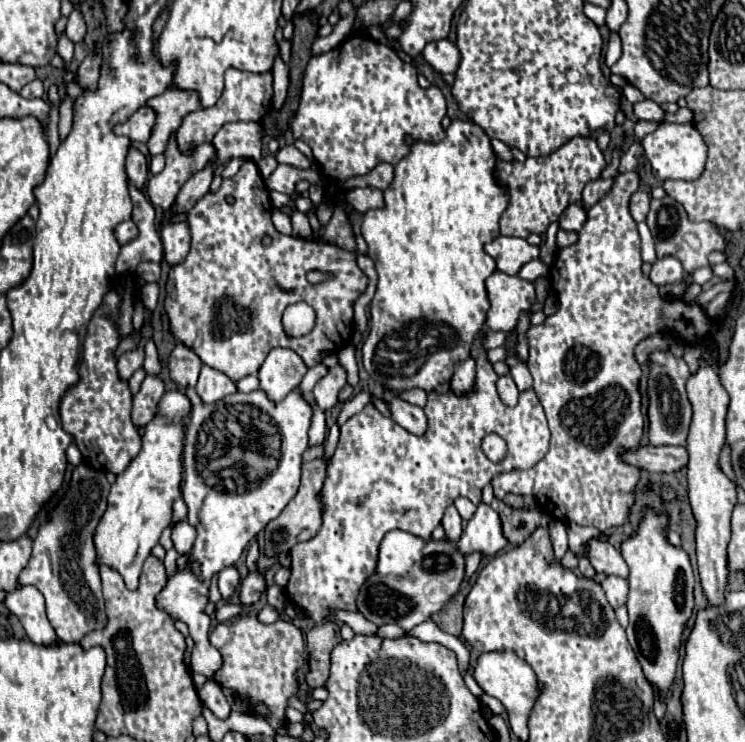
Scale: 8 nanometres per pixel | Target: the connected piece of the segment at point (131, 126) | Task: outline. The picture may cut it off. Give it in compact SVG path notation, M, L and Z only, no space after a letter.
M143 106L137 112L133 112L127 122L115 124L113 132L121 134L121 136L127 136L133 142L147 142L149 136L151 136L153 124L155 124L155 112L147 106Z

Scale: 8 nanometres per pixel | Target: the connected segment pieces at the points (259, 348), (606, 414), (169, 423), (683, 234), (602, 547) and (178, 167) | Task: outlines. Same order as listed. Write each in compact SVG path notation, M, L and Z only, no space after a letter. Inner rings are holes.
M253 160L243 162L239 172L233 178L225 178L223 184L215 192L207 192L203 198L195 202L195 206L189 210L189 228L191 228L191 250L183 262L171 268L169 280L167 280L167 296L165 296L165 310L171 324L171 334L175 342L185 344L191 348L203 364L227 374L233 382L245 378L247 374L253 374L261 368L263 360L267 358L269 350L275 346L287 346L297 350L297 354L305 360L305 364L311 368L317 364L321 350L341 350L345 344L349 344L349 330L353 330L353 304L365 292L367 288L367 276L357 268L355 254L337 248L329 242L319 240L307 240L307 238L293 238L285 236L275 230L271 222L271 200L269 190L255 166ZM227 198L233 198L229 204ZM311 268L319 268L323 272L333 272L335 278L327 280L327 284L309 284L305 274ZM224 298L231 300L235 307L241 308L249 315L248 326L243 331L232 333L226 338L215 331L217 324L216 310ZM293 302L307 302L317 312L317 326L311 334L301 338L291 338L281 328L281 314L285 306Z
M635 170L621 172L613 180L613 190L621 190L621 196L607 206L613 194L607 194L601 202L593 204L587 212L587 222L579 232L579 240L567 248L561 248L551 264L551 286L557 292L559 310L549 316L541 326L531 326L529 360L527 366L533 374L533 390L545 410L551 430L551 446L543 460L527 470L501 472L491 480L495 498L503 498L507 492L531 494L539 506L563 522L577 522L583 526L599 526L601 530L621 526L627 520L629 506L633 504L633 488L639 482L639 468L625 464L619 452L625 448L637 448L643 434L641 394L639 394L639 364L633 358L633 348L647 334L667 328L663 318L667 302L659 296L657 286L641 272L641 238L637 222L629 214L629 196L639 188L639 174Z
M171 390L165 392L155 420L143 428L141 452L131 460L125 472L117 474L111 486L109 506L95 530L93 542L97 550L97 564L117 570L125 586L135 590L139 586L141 566L159 542L161 532L171 522L173 500L181 496L181 450L183 450L183 420L189 418L191 402L185 394Z
M665 196L661 200L651 200L651 210L647 214L647 226L651 228L657 256L659 258L675 256L683 264L687 276L695 268L709 266L709 262L707 262L709 252L725 248L725 238L717 232L717 228L711 222L691 222L687 218L687 212L683 210L683 206L669 196Z
M589 540L587 550L583 552L583 556L589 558L591 566L595 568L595 572L603 572L603 574L615 574L621 578L627 578L627 564L621 558L621 552L615 550L609 542L605 540Z
M171 138L165 158L167 158L165 170L157 176L151 176L147 180L147 188L145 188L149 200L163 210L171 208L171 204L177 198L177 192L187 182L191 172L195 172L195 168L203 168L203 164L207 164L207 160L211 160L211 144L199 146L191 156L183 156L177 150L175 138Z

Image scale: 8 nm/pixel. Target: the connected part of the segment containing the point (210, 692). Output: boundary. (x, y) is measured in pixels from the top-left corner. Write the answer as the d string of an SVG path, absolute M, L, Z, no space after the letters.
M207 680L207 682L199 688L199 698L201 698L201 702L203 702L217 718L223 720L223 718L229 716L231 708L229 708L229 704L227 704L221 688L219 688L215 682L209 682L209 680Z

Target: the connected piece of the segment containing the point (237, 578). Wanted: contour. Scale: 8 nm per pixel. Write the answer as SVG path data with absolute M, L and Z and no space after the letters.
M227 566L225 570L221 570L221 574L219 574L219 592L221 592L223 600L229 600L235 594L239 582L241 582L241 574L235 566Z

